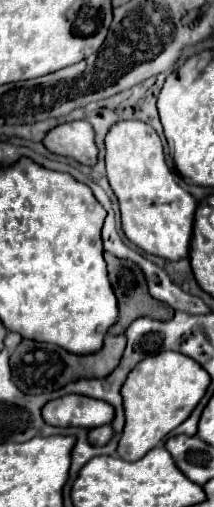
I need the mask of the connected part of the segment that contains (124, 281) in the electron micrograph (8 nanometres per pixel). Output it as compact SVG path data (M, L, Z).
M104 254L108 264L108 276L112 282L112 288L118 298L118 320L114 328L108 330L108 334L124 334L126 328L140 316L148 316L152 320L170 320L174 316L174 310L158 300L154 300L148 294L146 280L134 264L128 260L118 260L112 254Z

